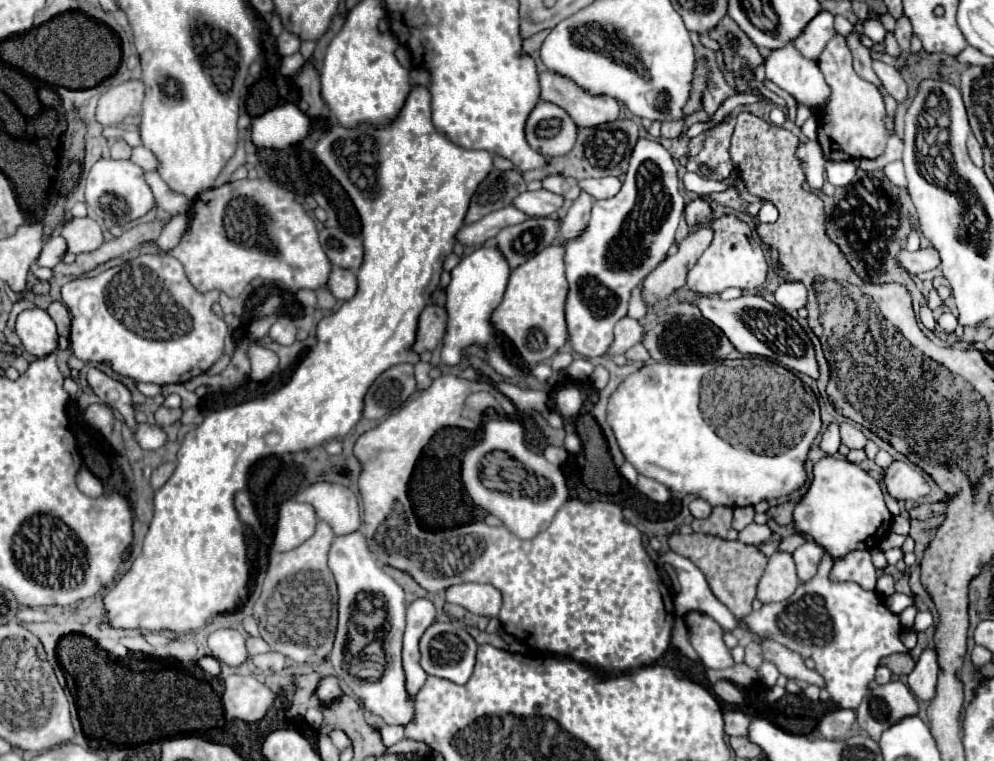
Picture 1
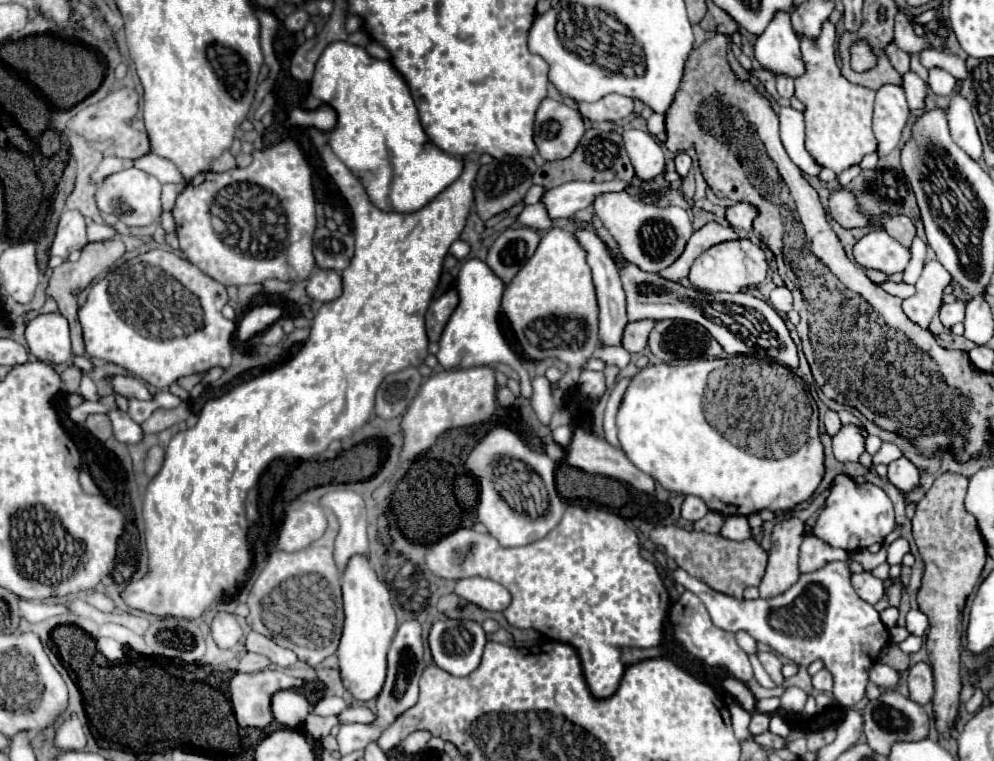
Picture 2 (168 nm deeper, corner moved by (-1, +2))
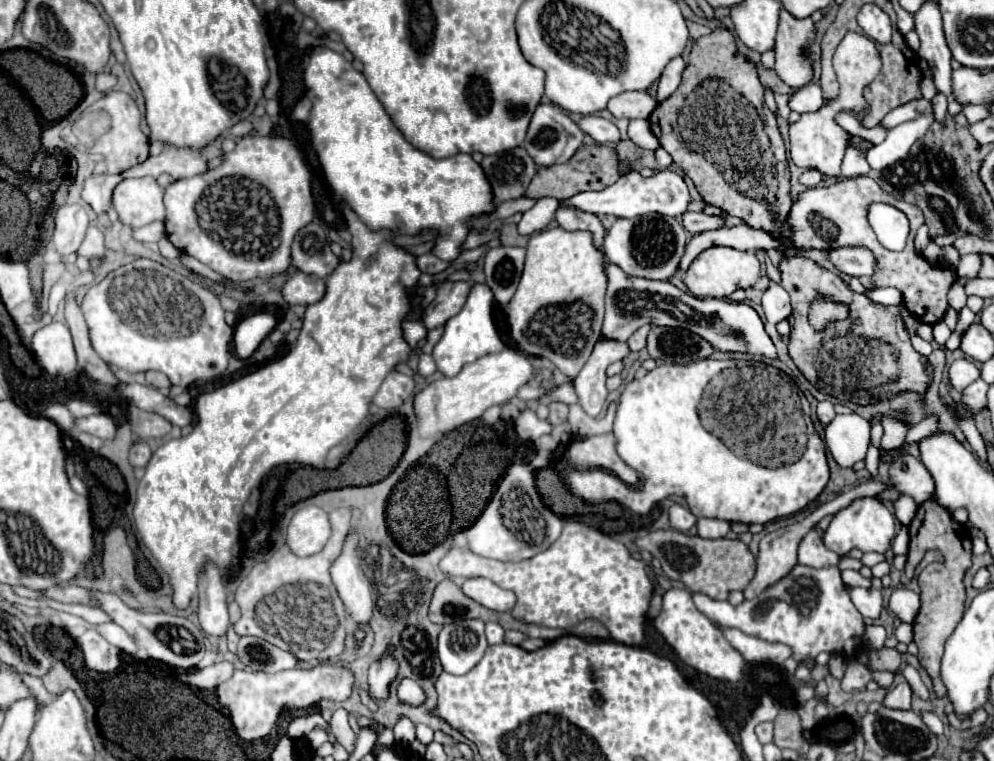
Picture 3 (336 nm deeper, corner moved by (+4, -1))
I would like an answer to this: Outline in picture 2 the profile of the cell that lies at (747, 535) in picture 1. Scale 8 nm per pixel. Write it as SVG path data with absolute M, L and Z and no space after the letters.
M734 515L734 517L726 517L722 527L720 527L720 535L726 539L734 539L734 541L742 541L750 537L750 525L746 521L746 517Z

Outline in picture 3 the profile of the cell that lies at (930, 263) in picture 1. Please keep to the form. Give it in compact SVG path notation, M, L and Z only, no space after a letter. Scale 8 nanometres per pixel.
M847 246L837 248L829 252L831 262L837 266L837 270L849 274L849 276L873 276L877 258L873 258L871 250L865 250L863 246Z

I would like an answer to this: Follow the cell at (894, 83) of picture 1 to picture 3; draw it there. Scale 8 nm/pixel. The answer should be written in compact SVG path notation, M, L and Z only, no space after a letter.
M877 124L877 126L873 126L873 128L861 128L859 134L863 134L863 136L865 136L867 140L871 140L873 144L877 144L877 142L883 142L883 138L887 136L887 128L885 128L883 124Z

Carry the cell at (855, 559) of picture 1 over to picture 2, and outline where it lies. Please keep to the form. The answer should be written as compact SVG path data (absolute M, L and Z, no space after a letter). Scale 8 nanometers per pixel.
M864 571L860 575L852 575L852 585L856 589L856 593L870 605L876 605L882 595L884 595L884 583L880 579L876 579L870 571Z

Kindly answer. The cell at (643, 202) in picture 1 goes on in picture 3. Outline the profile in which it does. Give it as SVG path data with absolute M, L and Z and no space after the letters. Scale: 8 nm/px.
M585 116L579 122L579 128L583 132L587 132L589 136L593 136L595 142L619 142L619 130L613 122L605 120L605 118L597 118L597 116Z

